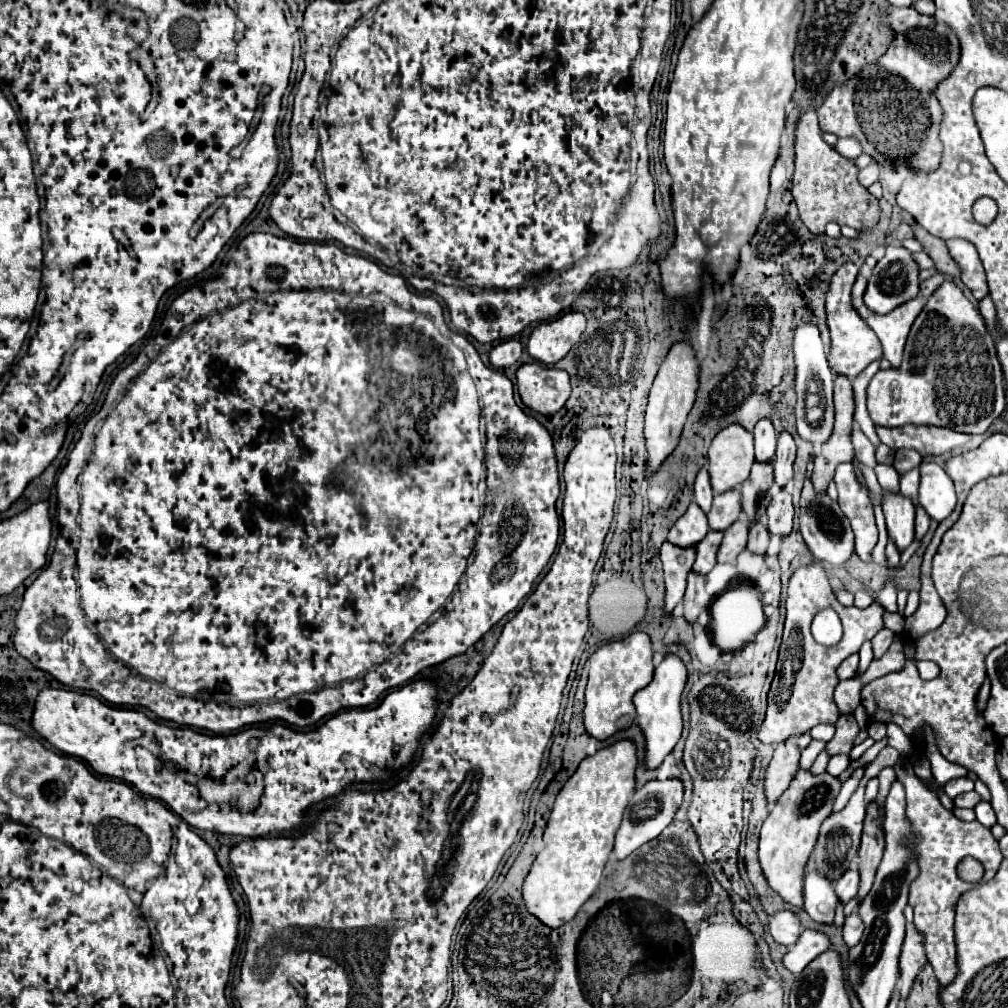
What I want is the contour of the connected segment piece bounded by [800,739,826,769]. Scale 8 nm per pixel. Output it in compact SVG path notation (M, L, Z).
M812 739L812 743L802 751L802 759L800 759L800 767L802 769L810 769L812 767L812 763L814 763L814 759L818 757L818 753L822 751L826 747L826 743L824 741L818 741L818 739Z

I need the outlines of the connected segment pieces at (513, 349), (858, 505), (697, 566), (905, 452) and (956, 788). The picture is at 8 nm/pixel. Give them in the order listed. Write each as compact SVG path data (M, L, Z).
M504 341L504 343L498 343L492 351L490 351L490 363L492 367L496 369L506 369L510 365L514 365L522 355L522 345L520 341Z
M842 463L836 469L834 483L838 487L838 505L848 517L856 535L856 555L870 563L872 549L878 541L878 527L874 507L870 507L870 499L866 497L864 487L856 481L852 463Z
M708 531L708 535L696 545L696 551L698 551L696 563L694 563L694 571L696 573L706 575L716 565L716 551L718 551L718 545L722 541L722 535L724 533Z
M900 449L896 452L893 466L900 474L903 474L920 465L921 461L922 456L916 450Z
M958 777L958 779L952 779L952 781L948 781L946 785L944 785L944 793L950 797L950 799L954 799L956 795L962 795L962 793L966 793L966 791L972 791L974 789L974 783L968 779L968 777Z

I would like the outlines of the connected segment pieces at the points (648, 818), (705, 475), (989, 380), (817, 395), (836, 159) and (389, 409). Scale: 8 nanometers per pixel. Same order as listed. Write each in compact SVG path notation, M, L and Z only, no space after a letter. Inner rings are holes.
M676 777L664 779L664 781L652 779L646 785L642 785L640 789L636 789L624 811L622 825L616 833L614 857L624 859L632 851L636 851L640 845L644 845L646 841L652 841L654 837L658 837L666 829L666 825L670 825L670 821L674 819L674 813L680 809L682 801L684 801L684 783Z
M706 467L700 469L700 473L696 475L696 483L694 483L694 501L708 513L710 505L712 505L712 485L710 485L710 473Z
M946 279L914 321L902 365L878 371L870 381L866 395L866 407L872 421L884 427L912 423L948 427L962 433L984 433L1000 417L1006 401L996 345L978 309L954 281Z
M802 325L796 329L794 355L796 355L796 393L798 393L796 403L798 435L812 445L822 445L822 441L830 439L834 427L834 403L832 403L834 373L828 367L820 331L814 325Z
M809 110L801 114L796 129L796 171L792 195L800 211L802 223L814 235L824 235L828 223L848 225L854 229L872 229L880 219L880 205L870 191L858 181L858 167L852 159L836 153L822 138L816 112Z
M250 233L250 235L248 235L248 237L244 237L244 239L242 239L242 241L240 241L240 245L238 245L238 249L236 249L236 251L234 251L234 255L232 255L232 261L230 261L230 267L226 267L226 271L224 271L224 275L222 275L222 277L220 277L220 279L214 279L214 281L210 281L210 283L204 283L204 285L200 285L200 287L192 287L192 289L188 289L188 291L186 291L186 293L182 293L182 295L180 295L180 297L178 297L178 299L174 299L174 303L172 303L172 305L170 305L170 309L168 309L168 313L166 313L166 317L164 317L164 321L162 321L162 325L160 325L160 333L158 333L158 337L154 337L154 339L152 339L152 341L150 341L150 343L148 343L148 345L146 345L146 351L144 351L144 353L142 353L142 355L140 355L140 357L138 357L138 358L137 358L137 359L136 359L136 360L135 360L135 361L134 361L134 362L133 362L133 363L131 363L131 364L130 364L130 365L129 365L129 366L127 366L127 367L137 367L137 368L138 368L138 369L139 369L139 368L140 368L140 371L139 371L139 370L137 370L137 369L136 369L136 370L133 370L133 371L138 371L138 375L136 375L136 379L134 379L134 383L132 383L132 385L130 385L130 389L126 389L126 393L124 393L124 397L122 397L122 399L120 399L120 401L118 401L118 405L116 405L116 407L114 407L114 409L110 409L110 413L108 413L108 415L106 415L106 409L104 409L104 411L100 411L100 413L98 413L98 415L94 415L94 417L92 417L92 419L90 419L90 421L88 421L88 423L86 423L86 427L84 427L84 431L82 431L82 437L80 437L80 441L78 441L78 443L76 443L76 447L74 447L74 449L72 449L72 453L70 453L70 457L68 457L68 463L66 463L66 467L64 467L64 469L62 469L62 473L60 473L60 477L58 477L58 483L56 483L56 491L58 491L58 523L60 523L60 529L62 529L62 531L60 531L60 537L58 537L58 541L56 541L56 547L54 547L54 553L52 553L52 557L50 557L50 565L48 565L48 567L46 567L46 569L42 569L42 573L40 573L40 575L38 575L38 577L36 577L36 579L34 579L34 585L30 585L30 587L28 587L28 589L26 589L26 593L24 593L24 601L22 601L22 607L20 607L20 611L18 611L18 615L16 615L16 635L14 635L14 647L16 647L16 651L18 651L18 653L20 653L20 655L22 655L22 657L26 657L26 659L28 659L28 661L30 661L30 663L32 663L32 665L34 665L34 667L38 667L38 669L42 669L42 671L46 671L46 673L50 673L50 675L52 675L52 677L54 677L54 679L58 679L58 681L60 681L60 683L62 683L62 685L64 685L64 686L66 686L66 687L68 687L68 688L72 688L72 689L73 689L73 690L86 690L86 691L87 691L87 690L88 690L88 691L94 691L94 693L96 693L96 694L97 694L97 695L100 695L100 697L102 697L102 699L106 699L106 701L108 701L108 703L112 703L112 705L130 705L130 707L136 707L136 705L142 705L142 707L146 707L146 709L150 709L150 711L154 711L154 715L155 715L155 717L156 717L156 718L157 718L157 719L159 719L159 720L162 720L162 721L174 721L174 723L178 723L178 725L188 725L188 727L198 727L198 729L208 729L208 731L212 731L212 733L216 733L216 735L222 735L222 733L224 733L224 731L236 731L236 729L240 729L240 727L244 727L244 725L254 725L254 723L266 723L266 721L274 721L274 719L280 719L280 721L286 721L286 723L288 723L288 725L294 725L294 727L308 727L308 725L314 725L314 723L318 723L318 721L320 721L320 719L324 719L324 717L328 717L328 715L334 715L334 713L338 713L338 711L340 711L340 709L348 709L348 707L368 707L368 705L372 705L372 703L374 703L374 701L376 701L376 699L378 699L378 697L380 697L380 693L384 693L384 691L386 691L386 689L392 689L392 687L400 687L400 685L404 685L404 683L408 683L408 681L410 681L410 679L414 679L414 675L416 675L416 673L420 673L420 671L422 671L422 669L426 669L426 667L430 667L430 665L438 665L438 663L442 663L442 661L446 661L446 659L450 659L450 657L454 657L454 655L460 655L460 653L464 653L464 651L466 651L466 649L468 649L468 647L470 647L470 645L474 645L474 643L476 643L476 641L478 641L478 639L480 639L480 637L482 637L482 635L484 635L484 633L486 633L486 631L488 631L488 629L490 629L490 627L492 627L492 625L494 625L494 623L498 623L498 621L500 621L500 619L502 619L502 617L504 617L504 615L506 615L506 613L508 613L508 611L512 611L512 609L516 609L516 607L518 607L518 603L520 603L520 599L522 599L522 597L524 597L524 595L528 595L528 593L530 593L530 589L532 589L532 585L534 585L534 581L536 581L536 577L538 577L538 575L540 575L540 573L542 573L542 569L544 569L544 567L546 567L546 565L548 565L548 561L550 561L550 557L552 557L552 553L554 553L554 549L556 549L556 541L558 541L558 531L560 531L560 525L558 525L558 515L556 515L556 499L558 499L558 493L560 493L560 475L558 475L558 463L556 463L556 455L554 455L554 445L552 445L552 437L550 437L550 433L548 433L548 431L546 431L546 427L544 427L544 425L542 425L542 423L540 423L540 421L538 421L538 419L534 419L534 417L530 417L530 415L526 415L526 413L524 413L524 411L522 411L522 409L520 409L520 407L518 407L518 405L516 405L516 401L514 401L514 395L512 395L512 381L510 381L510 379L508 379L508 377L506 377L506 375L504 375L504 373L502 373L502 371L496 371L496 369L488 369L488 367L486 367L486 365L484 365L484 363L482 363L482 359L480 359L480 357L478 357L478 355L476 355L476 349L474 349L474 347L472 347L472 345L470 345L470 343L468 343L468 339L466 339L466 337L464 337L464 335L461 335L461 334L458 334L458 333L456 333L456 332L453 332L453 331L452 331L452 330L450 330L450 329L449 329L449 328L448 328L448 326L447 326L447 325L446 325L446 323L445 323L445 321L444 321L444 317L443 317L443 311L442 311L442 307L441 307L441 306L440 306L440 304L439 304L439 303L438 303L438 301L437 301L437 300L436 300L436 299L435 299L435 298L434 298L434 296L433 296L433 295L430 295L430 294L424 294L424 295L422 295L422 294L421 294L421 293L412 293L412 292L411 292L411 291L410 291L410 289L409 289L409 288L408 288L408 285L407 285L407 284L406 284L406 281L404 281L404 279L402 279L402 277L400 277L400 275L392 275L392 273L386 273L386 271L382 271L382 269L380 269L380 267L378 267L378 265L376 265L376 263L374 263L374 261L372 261L372 259L366 259L366 257L362 257L362 255L352 255L352 253L346 253L346 251L342 251L342 249L340 249L340 247L338 247L338 245L334 245L334 243L314 243L314 241L306 241L306 243L304 243L304 241L292 241L292 239L282 239L282 237L276 237L276 235L270 235L270 233ZM420 363L422 363L422 365L424 365L424 367L426 367L426 369L422 369L422 371L424 371L424 375L414 375L414 373L418 373L418 365L420 365ZM472 549L474 549L474 561L472 561L472 563L470 563L470 565L468 565L468 555L470 555L470 553L472 553ZM456 583L458 583L458 591L456 591L456 595L452 595L452 599L450 599L450 601L448 601L448 603L446 603L446 605L444 605L444 601L446 601L446 599L448 599L448 595L450 595L450 593L452 593L452 589L454 589L454 587L456 587ZM442 605L444 605L444 611L442 611L442 615L440 615L440 617L438 617L438 621L434 621L434 623L430 623L430 625L426 625L426 629L420 629L420 631L418 631L418 633L414 633L414 631L416 631L416 629L418 629L418 627L420 627L420 625L422 625L422 623L426 623L426 621L428 621L428 617L430 617L430 615L432 615L432 613L434 613L434 611L437 611L437 610L439 610L439 609L440 609L440 607L442 607Z

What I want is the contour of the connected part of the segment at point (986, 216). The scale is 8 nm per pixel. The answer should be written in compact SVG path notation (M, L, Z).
M980 197L976 203L974 203L974 219L978 223L990 223L992 219L996 217L996 205L994 205L994 199L990 197Z

